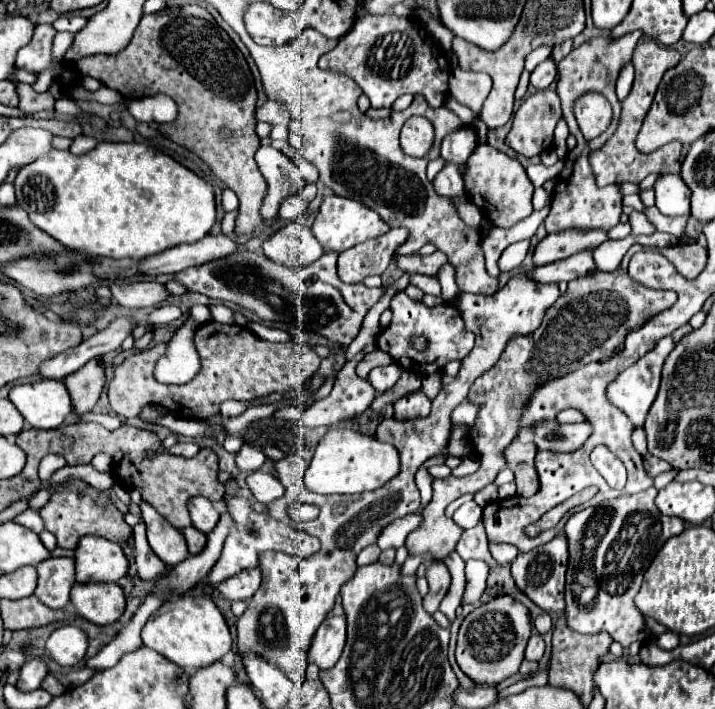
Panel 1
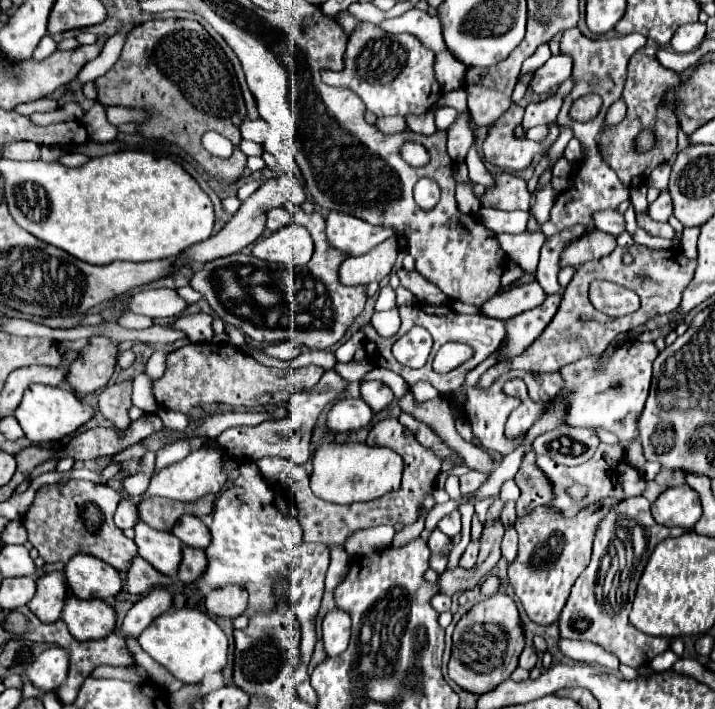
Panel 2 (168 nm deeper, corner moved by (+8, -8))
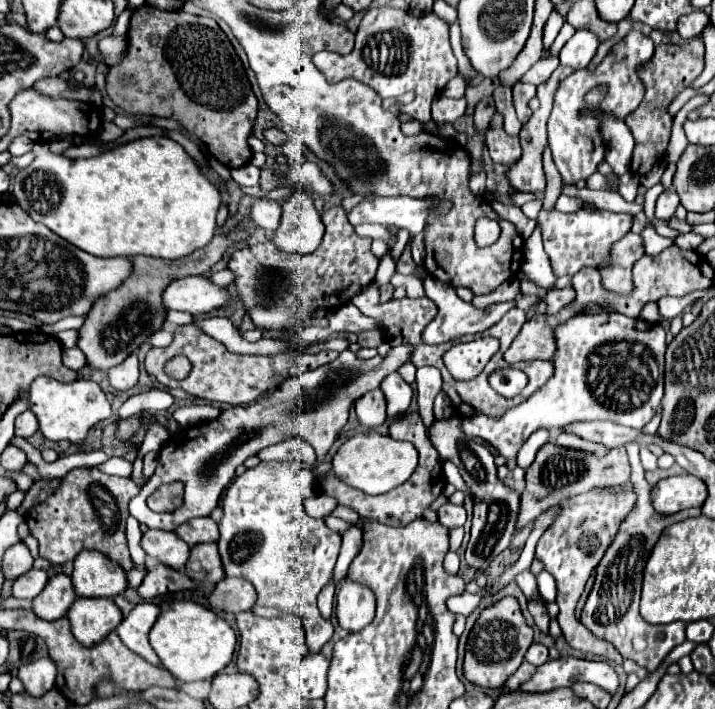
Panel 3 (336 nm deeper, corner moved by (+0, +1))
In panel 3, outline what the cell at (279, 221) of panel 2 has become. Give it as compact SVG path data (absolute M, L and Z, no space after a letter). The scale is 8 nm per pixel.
M258 198L254 200L252 208L250 208L250 216L252 220L256 220L256 224L268 232L274 232L280 224L280 216L282 216L282 206L274 200L268 198Z

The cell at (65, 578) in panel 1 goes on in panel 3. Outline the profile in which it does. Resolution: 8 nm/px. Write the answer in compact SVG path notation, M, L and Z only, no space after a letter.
M54 574L46 588L34 600L34 612L44 620L56 620L66 616L68 608L76 600L76 592L66 574Z

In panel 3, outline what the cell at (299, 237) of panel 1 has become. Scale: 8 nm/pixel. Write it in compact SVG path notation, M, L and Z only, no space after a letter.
M298 190L282 208L282 222L272 236L272 242L290 254L314 252L322 242L324 224L314 208L312 196Z

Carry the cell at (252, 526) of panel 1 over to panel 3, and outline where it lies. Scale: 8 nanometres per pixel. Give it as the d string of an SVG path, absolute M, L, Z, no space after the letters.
M260 462L256 468L234 478L222 500L224 518L218 524L218 548L226 576L240 576L254 584L258 592L256 604L296 614L302 620L308 652L312 654L320 652L334 632L332 622L324 620L318 612L316 596L332 578L342 538L332 532L324 520L310 518L304 504L295 500L295 497L302 497L298 486L300 470L305 468L303 464L292 462L289 473L280 470L279 478L274 480L280 466L282 464Z

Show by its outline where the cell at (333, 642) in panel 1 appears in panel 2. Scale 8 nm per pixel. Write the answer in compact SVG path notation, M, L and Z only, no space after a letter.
M330 609L322 621L322 637L324 637L324 647L330 657L340 655L348 643L350 643L350 627L352 619L348 611L344 609Z

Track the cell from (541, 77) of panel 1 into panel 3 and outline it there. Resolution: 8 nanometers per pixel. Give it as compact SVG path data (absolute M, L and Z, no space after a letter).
M576 30L576 34L560 50L560 64L570 68L586 68L598 48L598 38L588 30Z

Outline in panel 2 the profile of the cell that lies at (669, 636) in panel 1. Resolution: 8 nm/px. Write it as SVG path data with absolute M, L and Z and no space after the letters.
M672 651L670 653L660 653L660 657L654 657L652 659L652 663L650 663L650 671L652 673L662 673L662 671L668 671L674 663L676 663L676 659L678 659L678 655L674 655Z

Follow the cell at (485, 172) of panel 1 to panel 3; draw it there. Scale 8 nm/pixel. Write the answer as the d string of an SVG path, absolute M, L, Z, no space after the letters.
M558 66L552 76L542 82L538 86L538 100L540 100L540 108L532 114L532 118L522 126L520 130L520 142L522 142L522 158L510 166L506 174L509 184L515 190L520 192L532 192L536 196L543 196L544 188L546 188L546 176L544 176L544 170L542 170L542 150L546 146L546 122L548 122L548 116L552 112L552 100L554 100L554 94L556 94L556 88L560 84L560 80L564 80L566 76L570 76L574 70L572 68L566 68L566 66Z

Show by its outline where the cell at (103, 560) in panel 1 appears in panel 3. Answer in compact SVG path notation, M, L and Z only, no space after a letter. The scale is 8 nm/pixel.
M84 550L74 560L74 592L80 598L114 598L128 586L126 572L104 554Z

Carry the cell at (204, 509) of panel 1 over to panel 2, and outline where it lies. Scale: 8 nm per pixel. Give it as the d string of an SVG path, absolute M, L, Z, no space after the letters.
M192 515L180 517L180 521L172 527L172 533L186 545L196 549L206 549L210 545L210 531L208 527Z

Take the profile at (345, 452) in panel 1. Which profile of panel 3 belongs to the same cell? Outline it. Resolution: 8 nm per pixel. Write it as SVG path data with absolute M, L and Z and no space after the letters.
M366 432L352 436L338 448L332 460L332 470L340 482L376 496L376 494L386 494L392 488L404 484L412 476L416 464L418 464L418 452L410 442L398 442L378 432Z

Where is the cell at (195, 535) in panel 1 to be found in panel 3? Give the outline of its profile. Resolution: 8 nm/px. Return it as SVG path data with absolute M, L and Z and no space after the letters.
M196 544L186 562L186 574L196 582L220 582L224 578L216 544Z

